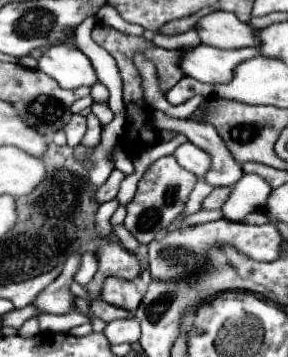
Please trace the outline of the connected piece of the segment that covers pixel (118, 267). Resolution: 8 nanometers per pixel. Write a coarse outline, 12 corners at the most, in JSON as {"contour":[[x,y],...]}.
{"contour":[[120,243],[100,247],[100,269],[86,287],[100,299],[108,275],[134,281],[138,259]]}

